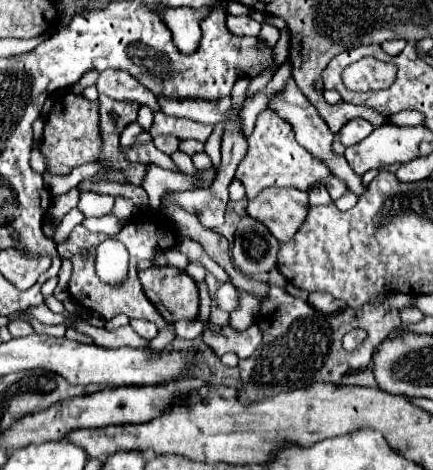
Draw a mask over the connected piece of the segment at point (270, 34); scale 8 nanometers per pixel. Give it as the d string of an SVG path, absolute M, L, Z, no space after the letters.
M262 24L260 38L262 38L264 42L268 42L268 46L274 46L274 44L278 42L278 38L280 38L280 30L274 28L272 24Z

